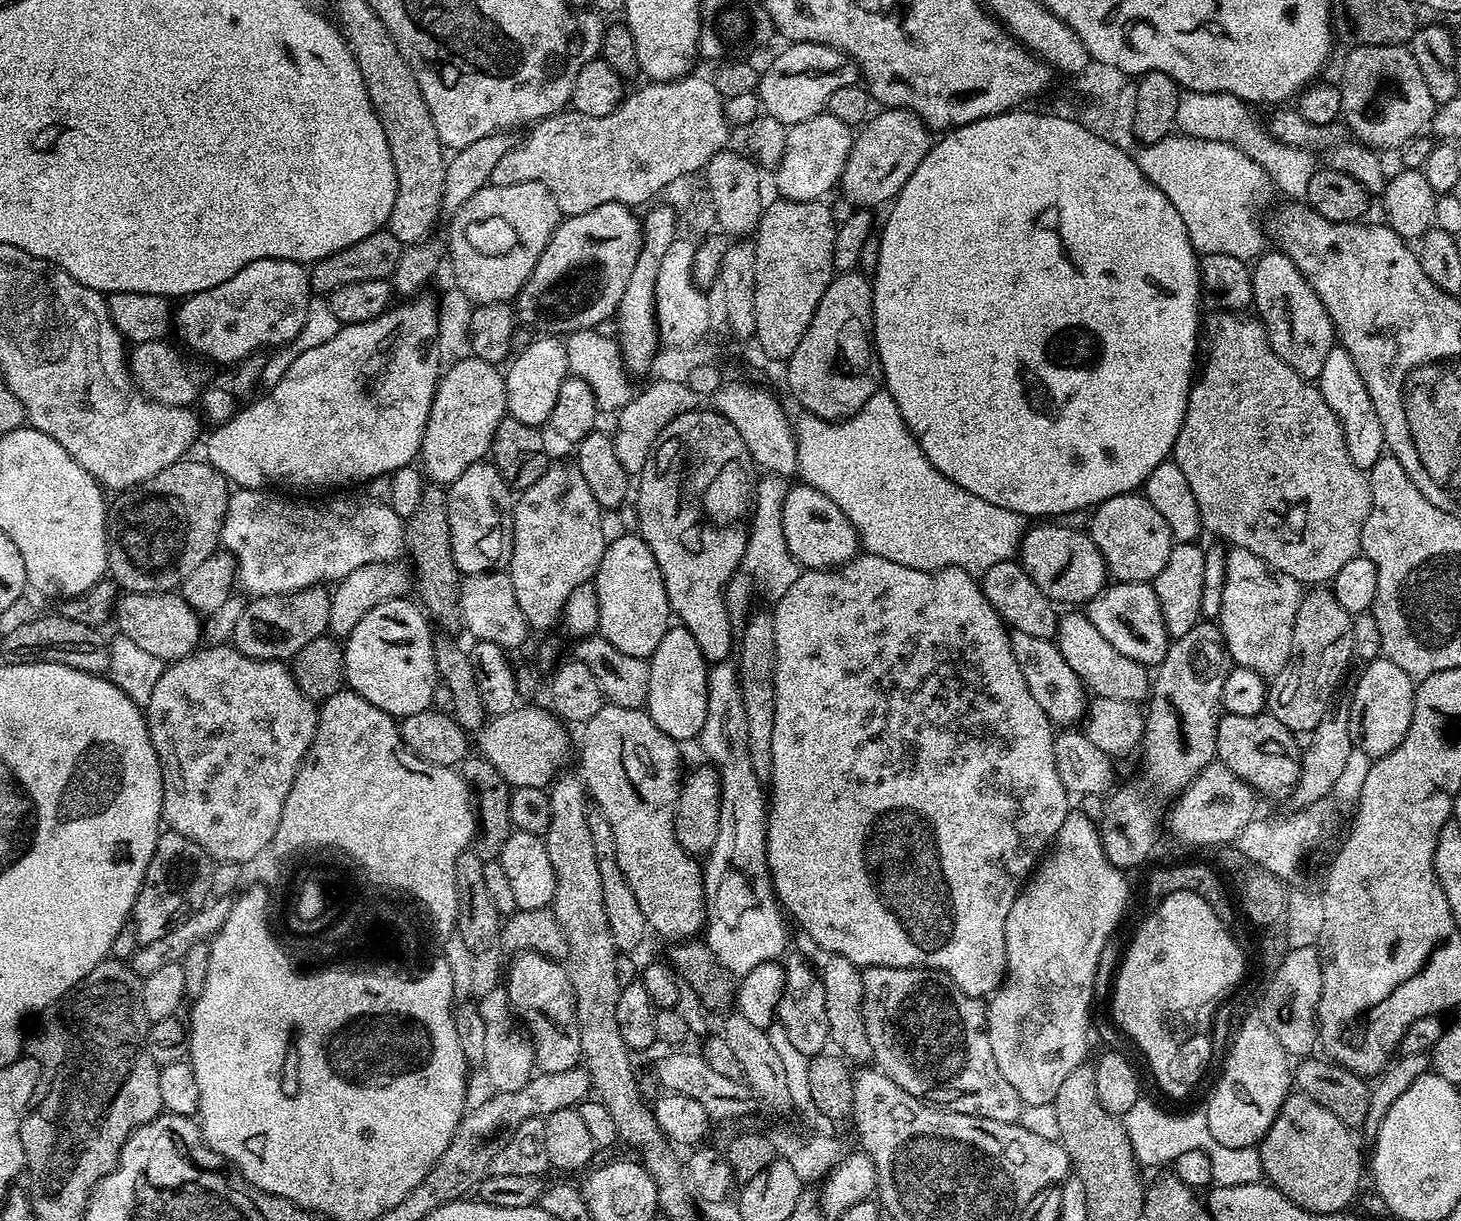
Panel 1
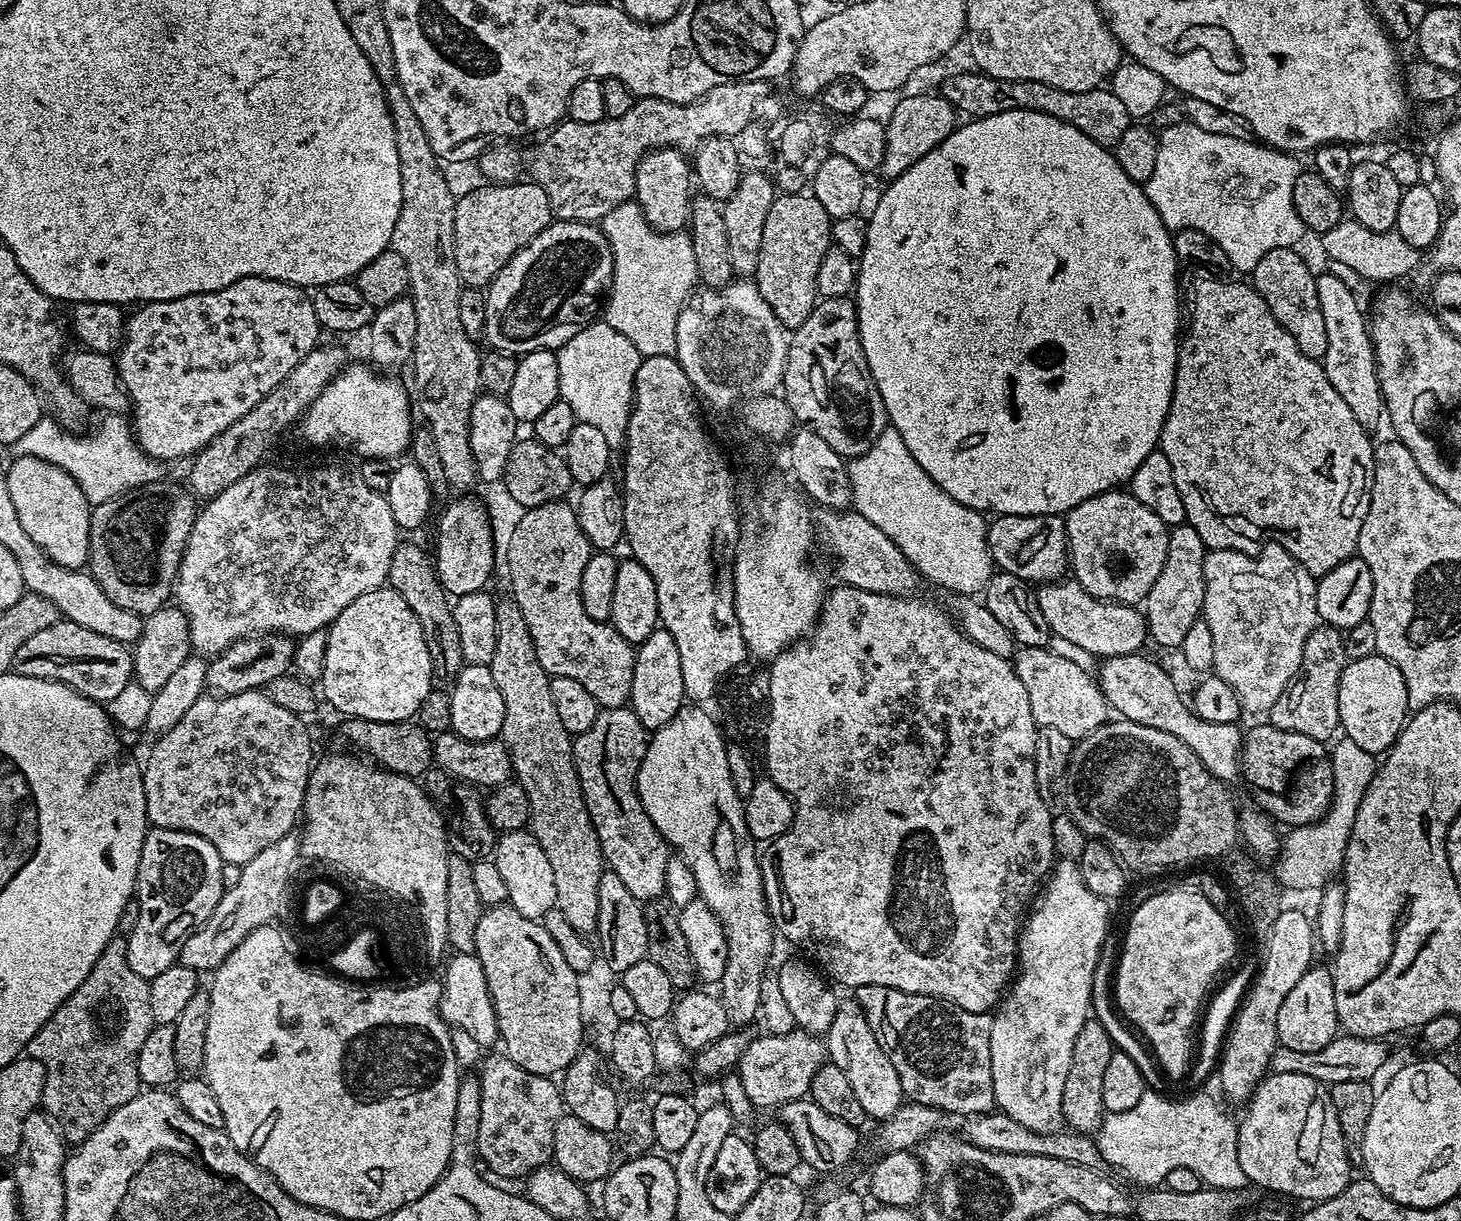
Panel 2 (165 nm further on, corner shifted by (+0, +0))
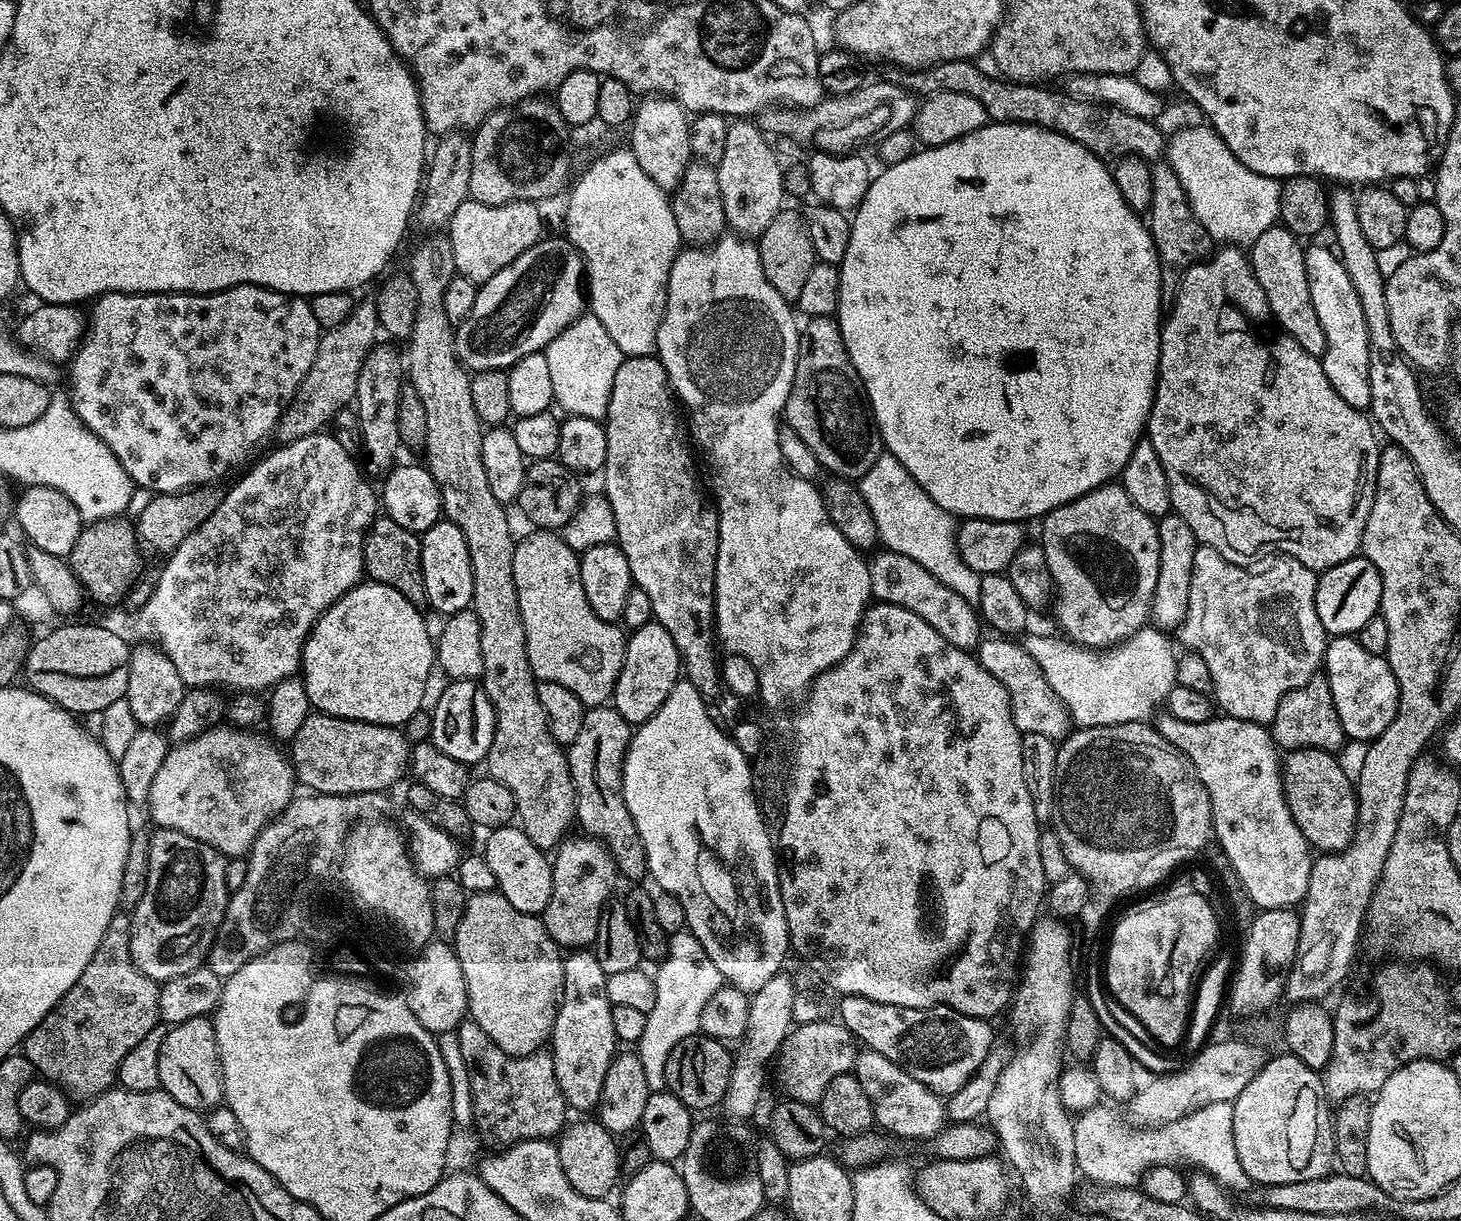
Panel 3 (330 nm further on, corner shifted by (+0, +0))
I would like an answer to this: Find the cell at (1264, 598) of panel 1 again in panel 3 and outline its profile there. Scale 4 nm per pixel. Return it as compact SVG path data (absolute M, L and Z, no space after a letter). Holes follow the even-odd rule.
M1200 544L1194 554L1194 574L1190 574L1190 604L1186 606L1186 616L1178 627L1180 640L1186 646L1184 648L1189 653L1199 655L1202 662L1206 662L1206 670L1210 670L1210 678L1214 678L1212 696L1218 705L1219 711L1225 716L1233 716L1239 720L1249 720L1255 724L1265 726L1271 725L1274 714L1278 714L1278 702L1282 702L1282 698L1287 692L1298 690L1298 686L1302 686L1321 671L1326 647L1326 633L1316 609L1317 573L1312 572L1306 566L1302 566L1302 562L1291 558L1276 558L1269 564L1272 565L1269 568L1262 569L1261 572L1251 572L1248 566L1230 562L1226 558L1222 558L1222 554L1218 554L1218 550Z

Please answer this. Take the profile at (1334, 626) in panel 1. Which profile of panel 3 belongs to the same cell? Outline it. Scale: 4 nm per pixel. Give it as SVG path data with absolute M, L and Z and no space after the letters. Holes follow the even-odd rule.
M1317 674L1298 690L1290 690L1278 702L1278 714L1274 714L1270 725L1273 740L1280 750L1317 748L1323 752L1339 753L1346 743L1342 722L1338 722L1338 710L1334 710L1334 694L1330 694L1328 678Z

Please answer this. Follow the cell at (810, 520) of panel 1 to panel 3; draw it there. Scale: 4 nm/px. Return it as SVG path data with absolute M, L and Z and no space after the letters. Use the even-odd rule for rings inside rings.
M887 550L877 551L876 554L876 557L871 557L870 567L872 594L879 603L902 606L918 614L918 618L930 622L930 626L934 626L934 630L938 630L938 634L942 634L942 638L946 638L946 642L954 646L972 650L979 645L982 639L980 633L982 620L973 605L968 604L964 598L942 582L938 582L938 578L934 578L930 570L918 566L914 558L906 558L906 554Z

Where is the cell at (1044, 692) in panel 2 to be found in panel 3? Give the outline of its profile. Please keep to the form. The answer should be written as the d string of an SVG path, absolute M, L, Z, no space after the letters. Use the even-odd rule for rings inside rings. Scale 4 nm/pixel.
M992 638L996 640L981 639L974 655L1002 686L1006 686L1006 694L1010 694L1010 710L1014 726L1018 726L1021 734L1046 734L1046 738L1057 742L1063 741L1070 732L1070 719L1067 706L1060 700L1046 676L1039 669L1039 664L1026 650L1012 638Z

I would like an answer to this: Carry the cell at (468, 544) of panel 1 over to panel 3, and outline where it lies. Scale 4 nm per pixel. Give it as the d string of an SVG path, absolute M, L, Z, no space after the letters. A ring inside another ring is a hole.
M447 518L440 519L420 536L420 553L427 607L432 607L436 612L444 612L445 617L469 607L474 590L474 574L470 566L470 550L462 530L458 530L458 526L454 526L454 522Z

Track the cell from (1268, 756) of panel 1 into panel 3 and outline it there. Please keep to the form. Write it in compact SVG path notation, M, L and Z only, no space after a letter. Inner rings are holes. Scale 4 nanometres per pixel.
M1298 748L1283 757L1282 775L1292 817L1309 845L1320 854L1343 852L1356 833L1358 806L1354 780L1342 770L1337 757L1317 748Z

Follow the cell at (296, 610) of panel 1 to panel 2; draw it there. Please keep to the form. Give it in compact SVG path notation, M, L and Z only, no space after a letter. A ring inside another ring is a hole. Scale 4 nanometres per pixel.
M265 632L234 642L225 652L208 660L207 691L212 694L229 696L240 694L251 688L263 689L270 682L274 682L274 678L289 675L292 668L292 656L295 652L296 645L293 637L287 634Z

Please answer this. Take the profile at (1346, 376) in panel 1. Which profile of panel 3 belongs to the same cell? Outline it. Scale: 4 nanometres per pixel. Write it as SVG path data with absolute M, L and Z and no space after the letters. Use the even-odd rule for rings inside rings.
M1312 242L1305 247L1306 282L1310 282L1310 302L1314 302L1314 311L1322 322L1322 330L1326 334L1326 350L1322 357L1324 373L1330 378L1330 386L1338 390L1338 398L1342 402L1350 402L1350 406L1361 410L1371 409L1370 398L1370 350L1368 349L1368 331L1366 318L1362 318L1362 302L1358 302L1358 294L1354 290L1354 282L1350 282L1350 274L1346 274L1346 266L1339 255L1331 247Z

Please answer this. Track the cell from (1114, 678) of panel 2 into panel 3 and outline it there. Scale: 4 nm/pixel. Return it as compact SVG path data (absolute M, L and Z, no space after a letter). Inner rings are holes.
M1167 714L1161 715L1158 721L1158 727L1162 738L1166 738L1166 742L1170 742L1182 755L1190 758L1190 762L1194 766L1194 770L1198 774L1198 778L1206 786L1206 794L1210 794L1210 806L1212 807L1212 830L1214 833L1215 843L1220 844L1222 850L1226 854L1226 858L1230 860L1233 870L1240 879L1241 886L1244 888L1246 895L1249 896L1253 905L1257 909L1265 908L1289 908L1300 906L1304 903L1304 895L1310 886L1310 870L1312 869L1312 861L1314 859L1313 849L1308 843L1308 839L1302 834L1302 830L1298 830L1298 822L1294 822L1292 811L1288 805L1288 798L1284 795L1284 778L1282 775L1282 756L1276 747L1276 741L1273 740L1271 731L1263 724L1255 724L1249 720L1239 720L1233 716L1217 715L1206 722L1178 722L1173 716Z

